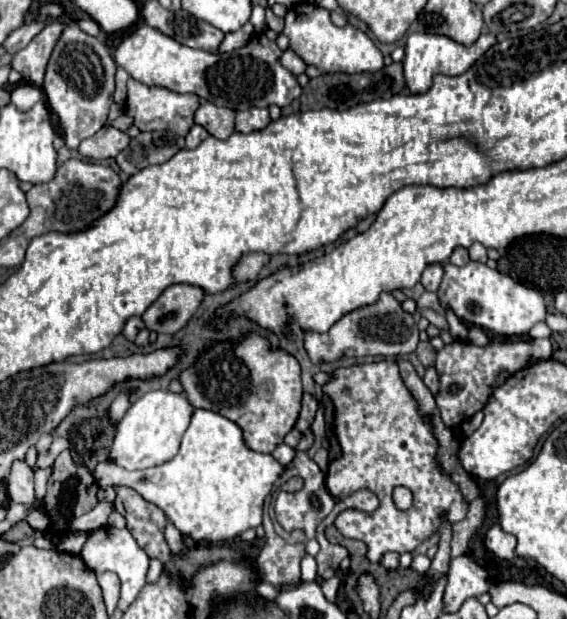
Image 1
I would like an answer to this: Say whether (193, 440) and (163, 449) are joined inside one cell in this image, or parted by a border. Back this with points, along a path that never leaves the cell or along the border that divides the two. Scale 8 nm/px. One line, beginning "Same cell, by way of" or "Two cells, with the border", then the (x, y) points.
Two cells, with the border (109, 459), (124, 470), (131, 471), (145, 470), (146, 468), (161, 466), (169, 462), (179, 452), (183, 435), (190, 425), (195, 409)

